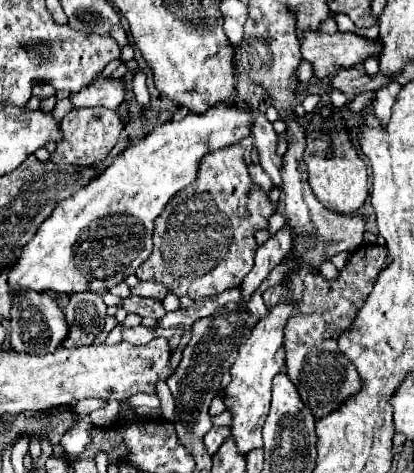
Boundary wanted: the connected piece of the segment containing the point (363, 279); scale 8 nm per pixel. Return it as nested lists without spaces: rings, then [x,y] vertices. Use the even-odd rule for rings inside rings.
[[[362,244],[358,250],[350,254],[338,278],[326,280],[320,274],[312,274],[308,268],[302,268],[296,274],[292,274],[288,290],[286,286],[278,284],[262,294],[268,308],[280,302],[298,308],[292,312],[284,328],[286,366],[288,376],[296,384],[302,402],[316,414],[316,418],[334,412],[336,406],[344,402],[344,398],[360,390],[360,376],[356,374],[352,362],[346,360],[346,356],[338,350],[336,340],[352,326],[352,320],[356,320],[356,312],[370,296],[374,280],[378,272],[384,268],[384,264],[388,264],[384,246]]]

